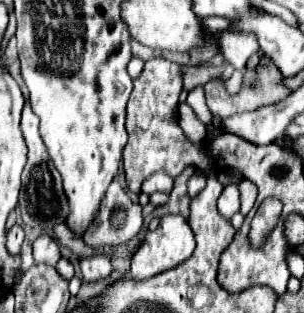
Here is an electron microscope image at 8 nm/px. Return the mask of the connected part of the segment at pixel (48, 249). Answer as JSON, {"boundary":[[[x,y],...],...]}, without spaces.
{"boundary":[[[41,235],[35,239],[33,243],[33,259],[35,263],[47,263],[47,265],[55,265],[59,261],[59,247],[55,243],[53,237],[49,235]]]}

